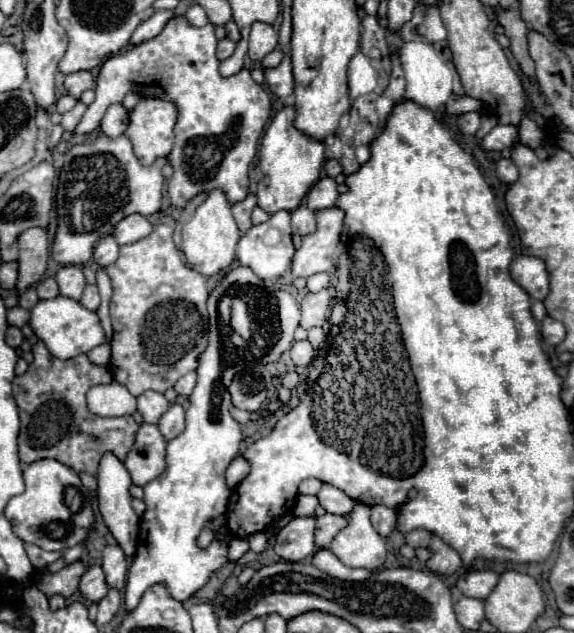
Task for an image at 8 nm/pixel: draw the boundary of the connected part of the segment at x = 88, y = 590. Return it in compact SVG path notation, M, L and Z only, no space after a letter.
M92 565L80 579L78 591L84 599L88 599L90 603L98 603L106 593L108 593L108 585L104 581L104 573L100 565Z

